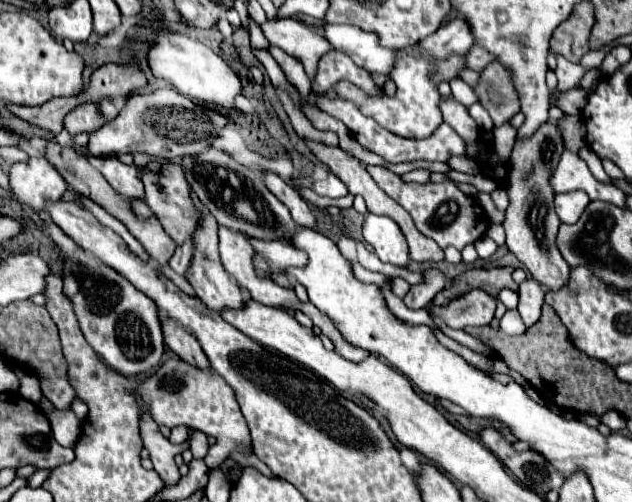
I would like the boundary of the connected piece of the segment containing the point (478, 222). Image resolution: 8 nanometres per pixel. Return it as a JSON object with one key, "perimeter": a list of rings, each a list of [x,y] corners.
{"perimeter":[[[367,165],[367,171],[375,179],[375,183],[413,217],[415,227],[425,237],[431,237],[441,249],[453,245],[455,249],[463,251],[463,247],[481,239],[489,229],[489,217],[483,211],[483,207],[479,205],[479,201],[465,195],[453,181],[423,183],[423,185],[421,183],[403,183],[401,177],[397,177],[395,173],[391,173],[385,167]]]}

